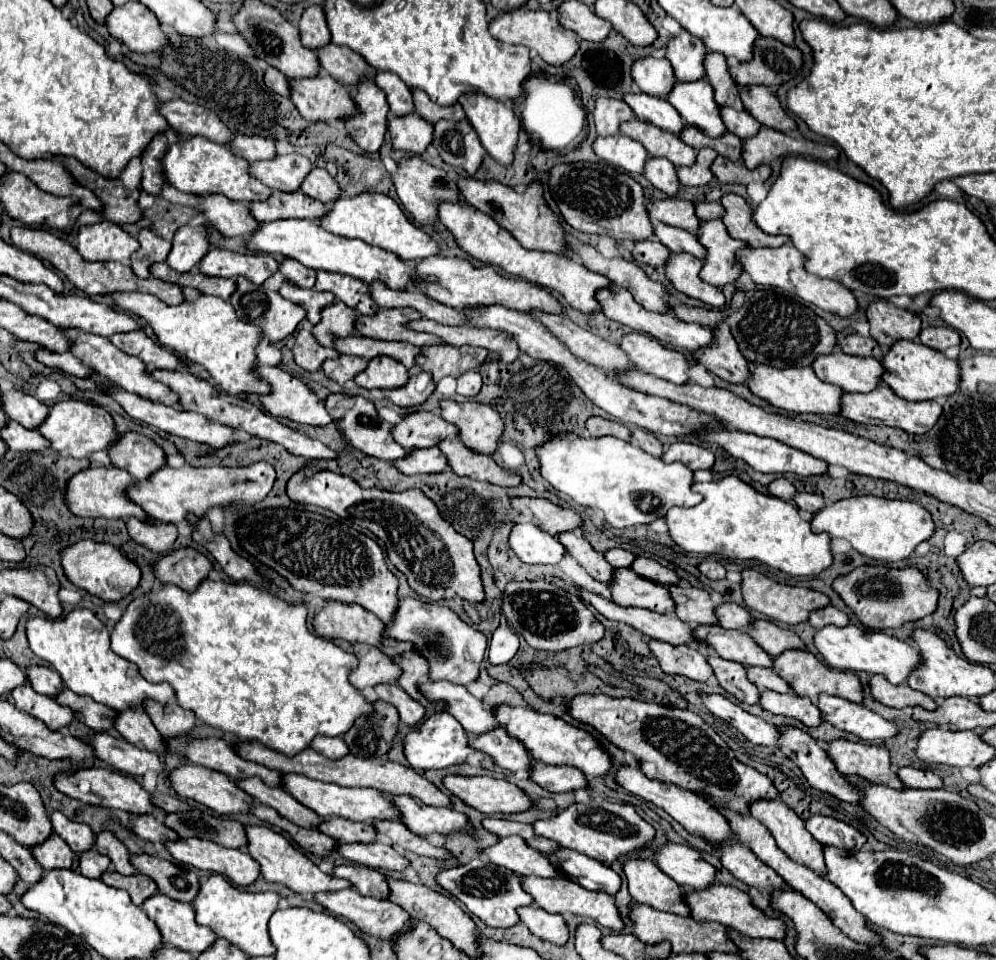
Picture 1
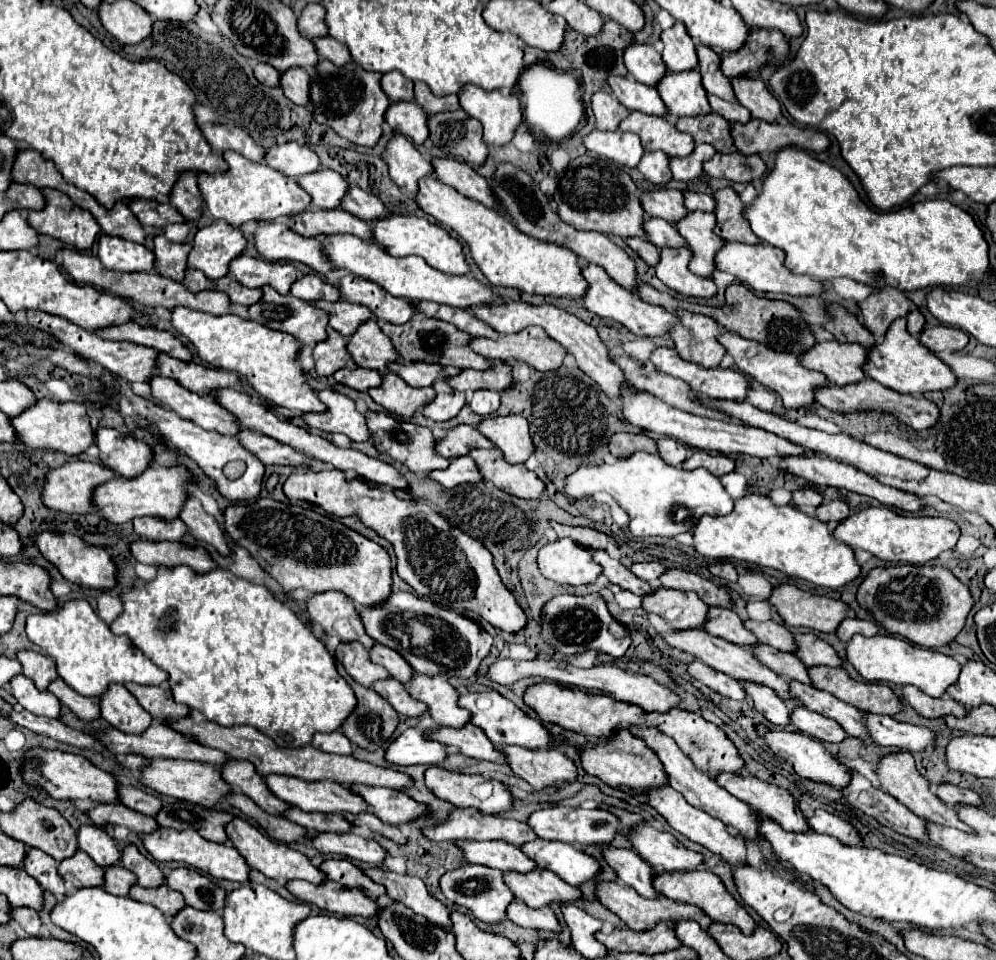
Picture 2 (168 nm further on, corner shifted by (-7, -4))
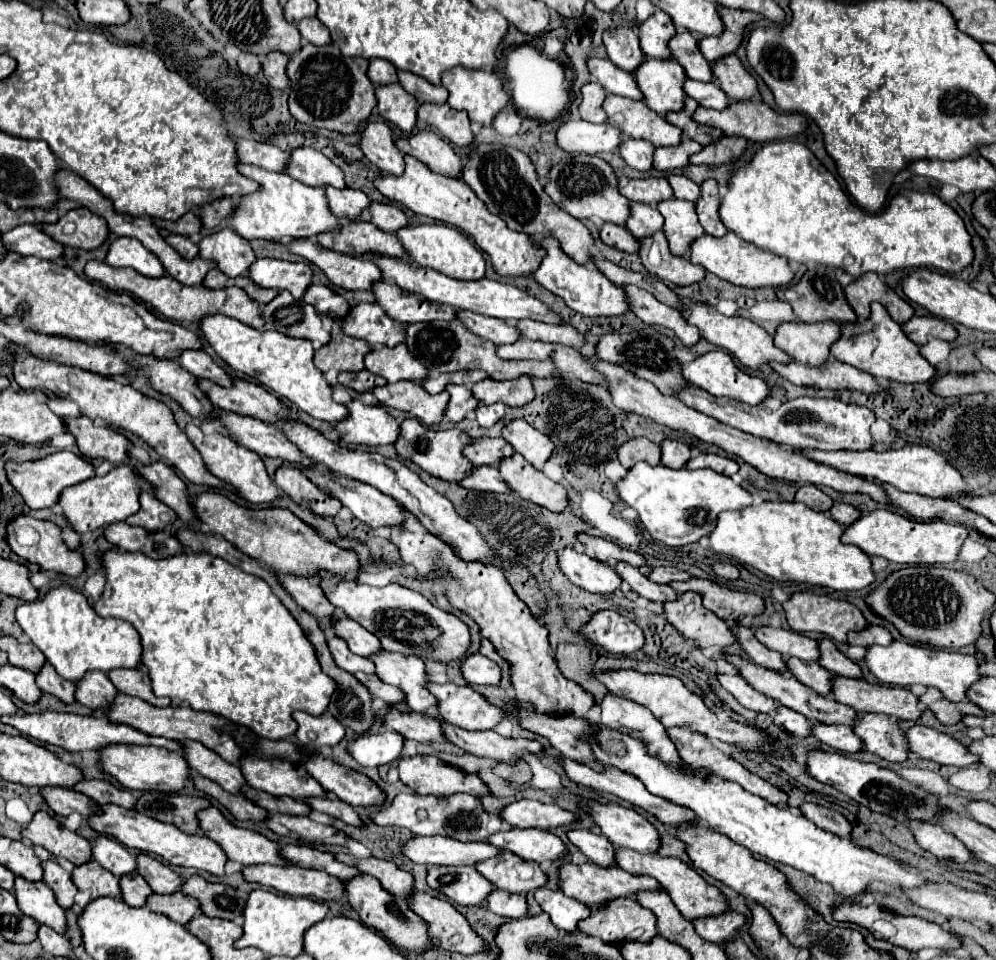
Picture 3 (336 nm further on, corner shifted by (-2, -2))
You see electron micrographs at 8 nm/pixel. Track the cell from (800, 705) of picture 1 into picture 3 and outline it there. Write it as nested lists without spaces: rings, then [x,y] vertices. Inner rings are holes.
[[[812,723],[812,735],[816,739],[820,739],[822,743],[826,743],[838,751],[844,751],[844,753],[856,753],[864,747],[862,741],[854,735],[854,731],[848,725]]]

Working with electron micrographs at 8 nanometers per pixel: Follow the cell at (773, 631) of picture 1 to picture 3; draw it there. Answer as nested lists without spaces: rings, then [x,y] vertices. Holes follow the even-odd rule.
[[[828,637],[818,641],[818,649],[820,649],[818,663],[830,673],[842,675],[842,677],[862,677],[860,667],[854,661],[850,661],[846,655],[842,655]]]

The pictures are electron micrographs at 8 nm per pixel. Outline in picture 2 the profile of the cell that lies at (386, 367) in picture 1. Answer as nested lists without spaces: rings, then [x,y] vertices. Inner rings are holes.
[[[395,373],[385,375],[383,385],[377,389],[369,389],[369,395],[373,397],[375,403],[383,405],[389,413],[395,413],[407,419],[415,417],[415,413],[421,413],[421,409],[437,397],[433,387],[423,387],[423,389],[409,387]]]

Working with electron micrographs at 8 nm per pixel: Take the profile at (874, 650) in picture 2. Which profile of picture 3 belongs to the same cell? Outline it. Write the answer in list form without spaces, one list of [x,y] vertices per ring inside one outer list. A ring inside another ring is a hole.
[[[892,641],[890,645],[870,645],[866,647],[864,663],[868,671],[882,683],[896,685],[896,687],[910,687],[914,683],[920,683],[924,687],[936,687],[948,701],[964,701],[964,691],[980,679],[978,663],[972,655],[962,653],[950,653],[944,649],[934,647],[922,647],[912,645],[906,641]]]

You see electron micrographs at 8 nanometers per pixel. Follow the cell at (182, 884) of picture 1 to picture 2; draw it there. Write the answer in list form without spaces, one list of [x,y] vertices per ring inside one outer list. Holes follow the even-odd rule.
[[[179,867],[167,875],[167,887],[173,891],[179,891],[185,897],[185,903],[189,907],[201,909],[201,911],[215,911],[221,913],[225,907],[225,897],[227,891],[215,885],[209,877],[193,871]]]

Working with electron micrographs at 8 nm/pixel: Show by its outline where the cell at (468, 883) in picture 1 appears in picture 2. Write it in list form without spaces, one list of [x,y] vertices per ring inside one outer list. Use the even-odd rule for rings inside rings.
[[[461,865],[457,869],[451,869],[441,877],[439,883],[441,883],[443,895],[451,903],[457,903],[459,907],[469,909],[483,923],[497,923],[505,919],[505,907],[513,901],[513,893],[503,883],[503,873],[483,865]]]

